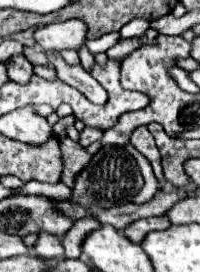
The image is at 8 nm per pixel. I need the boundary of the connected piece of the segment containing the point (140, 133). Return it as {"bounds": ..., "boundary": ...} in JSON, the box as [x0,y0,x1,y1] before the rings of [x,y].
{"bounds":[130,128,166,190],"boundary":[[[136,128],[136,130],[132,132],[132,136],[130,136],[130,144],[150,160],[153,172],[156,178],[158,178],[160,190],[164,190],[166,180],[164,180],[164,174],[162,174],[161,155],[158,148],[156,148],[156,144],[154,144],[152,134],[148,132],[148,128]]]}

